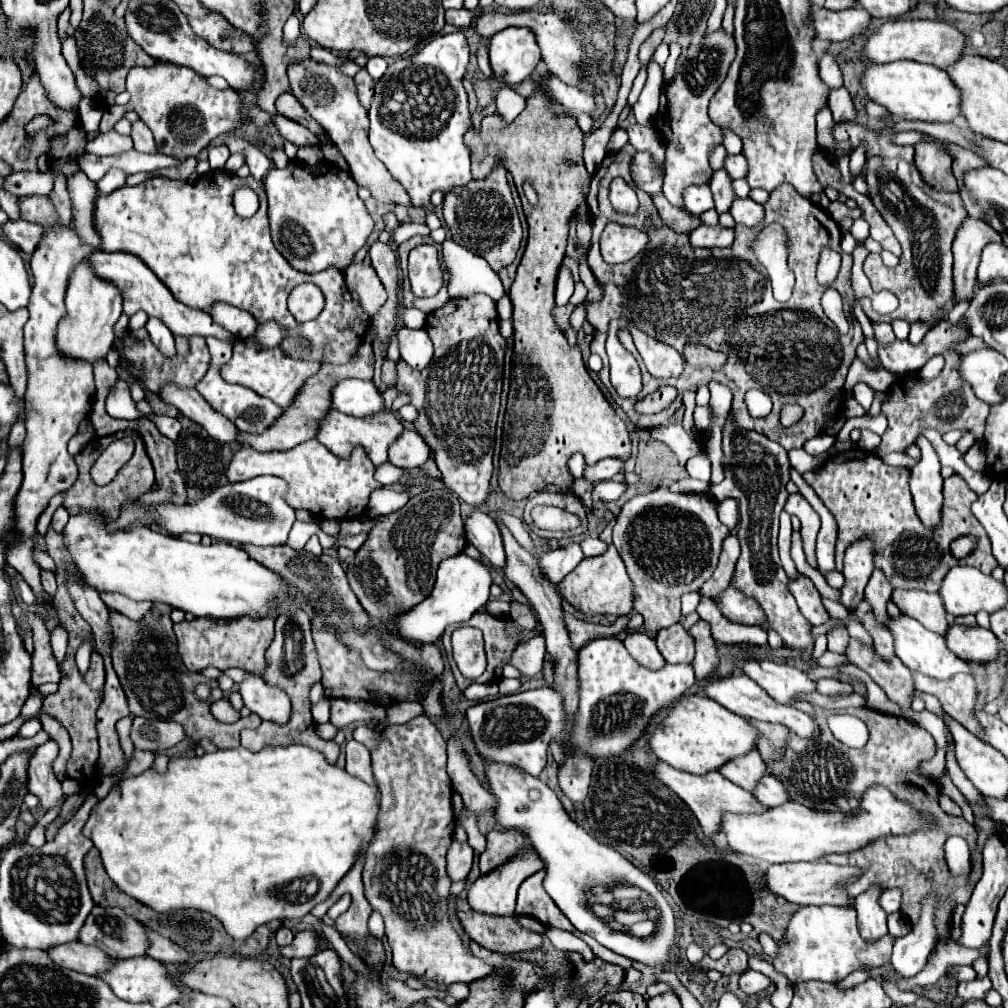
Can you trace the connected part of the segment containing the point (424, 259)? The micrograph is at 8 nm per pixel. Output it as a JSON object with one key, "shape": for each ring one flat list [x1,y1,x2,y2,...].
{"shape":[[419,245,411,249,409,281,417,297,431,297,443,287,443,265,433,245]]}

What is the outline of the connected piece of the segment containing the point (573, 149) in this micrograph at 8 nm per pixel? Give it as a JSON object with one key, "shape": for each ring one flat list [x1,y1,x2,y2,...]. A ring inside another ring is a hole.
{"shape":[[537,89,515,121,505,123,497,113,485,115,481,131,471,131,473,135,465,137,473,149,475,179,487,177,487,171,503,163,514,179,529,226,525,253,509,291,513,301,515,353,499,457,499,487,509,499,527,499,547,485,569,489,573,480,567,461,573,453,581,453,587,465,605,457,627,459,627,453,631,453,625,423,589,377,579,347,569,347,551,315,555,279,567,247,569,219,579,203,585,201,591,175,583,165,583,131,575,117,565,113,555,115,549,105,553,101,545,91],[523,181,529,181,539,195,535,207,529,205,524,195]]}

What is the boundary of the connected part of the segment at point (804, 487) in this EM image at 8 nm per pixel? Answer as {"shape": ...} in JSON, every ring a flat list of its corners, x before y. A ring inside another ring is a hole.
{"shape":[[791,469,791,481,799,487,799,493,813,505,813,509,821,517,821,531,817,535,817,565,819,565,819,571,833,571,835,569,833,553,835,553,835,541,837,541,837,521,833,519,829,509,821,503,817,493,807,485,807,481,795,469]]}

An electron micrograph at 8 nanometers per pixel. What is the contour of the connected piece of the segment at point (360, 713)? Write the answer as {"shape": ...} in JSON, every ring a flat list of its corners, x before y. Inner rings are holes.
{"shape":[[331,699,331,723,337,729,343,729,353,723,365,721,379,721,385,717,385,707,371,705,365,701,351,701,351,699]]}

